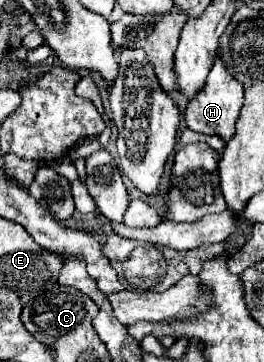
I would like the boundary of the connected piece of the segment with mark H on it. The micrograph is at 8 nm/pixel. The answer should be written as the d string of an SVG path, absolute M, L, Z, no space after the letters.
M217 58L209 76L207 76L207 84L203 86L203 92L199 92L199 96L191 104L187 104L185 122L193 132L215 134L227 142L235 134L235 122L241 112L241 106L243 106L243 84L239 80L235 80L227 72L223 60Z

